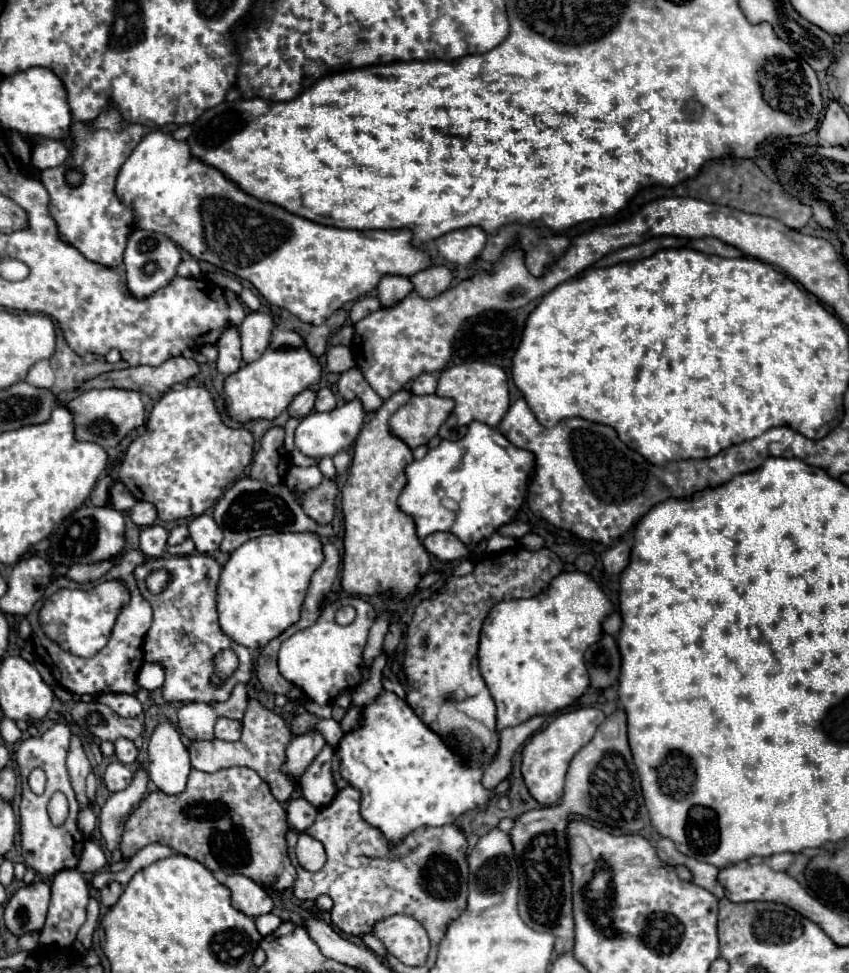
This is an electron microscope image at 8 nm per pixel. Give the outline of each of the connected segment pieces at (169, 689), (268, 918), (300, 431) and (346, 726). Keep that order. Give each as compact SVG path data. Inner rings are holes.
M183 555L169 559L147 559L147 563L135 569L135 581L141 595L153 607L153 625L145 635L145 659L159 663L165 667L165 683L163 697L173 703L189 703L189 701L225 701L237 683L247 683L251 677L251 653L247 647L235 643L227 637L217 619L217 583L219 583L221 567L209 555ZM165 569L171 579L165 591L151 593L145 585L147 575L153 571ZM231 649L237 653L239 667L227 677L223 683L215 685L215 657L217 653Z
M267 913L267 915L257 917L257 919L255 919L255 923L257 923L259 933L265 937L265 935L273 933L273 931L283 923L283 919L281 919L281 917L277 917L277 915L273 915L273 913Z
M359 399L349 401L327 413L311 411L307 417L301 419L299 427L295 429L295 447L307 457L333 457L335 453L349 449L355 443L355 439L361 431L363 419L365 419L365 411L363 411Z
M357 705L349 707L347 713L345 713L345 717L341 719L341 727L343 727L343 731L349 733L349 731L361 727L361 715L363 715L363 707L357 707Z

